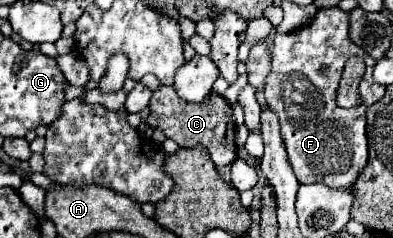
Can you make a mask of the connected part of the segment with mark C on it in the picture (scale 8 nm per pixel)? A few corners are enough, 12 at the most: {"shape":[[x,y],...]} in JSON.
{"shape":[[174,86],[152,92],[148,124],[180,148],[236,160],[232,108],[212,92],[190,104]]}

